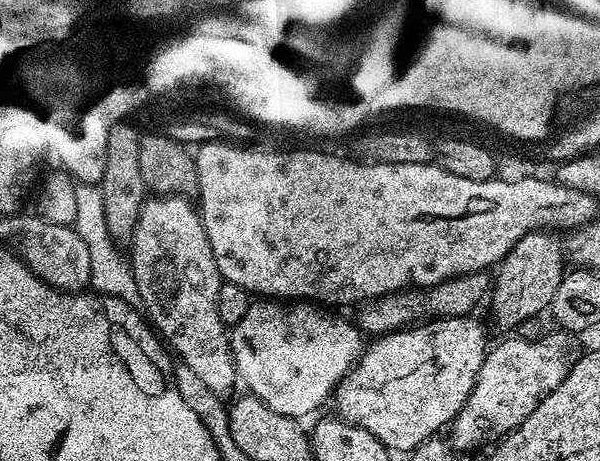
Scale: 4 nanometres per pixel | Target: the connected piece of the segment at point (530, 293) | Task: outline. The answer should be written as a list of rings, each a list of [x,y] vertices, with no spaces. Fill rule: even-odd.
[[[544,230],[524,235],[496,268],[497,279],[495,275],[491,295],[493,291],[493,315],[499,326],[516,329],[523,321],[538,318],[542,314],[540,311],[544,312],[555,297],[563,274],[563,247],[549,235],[552,234]]]

